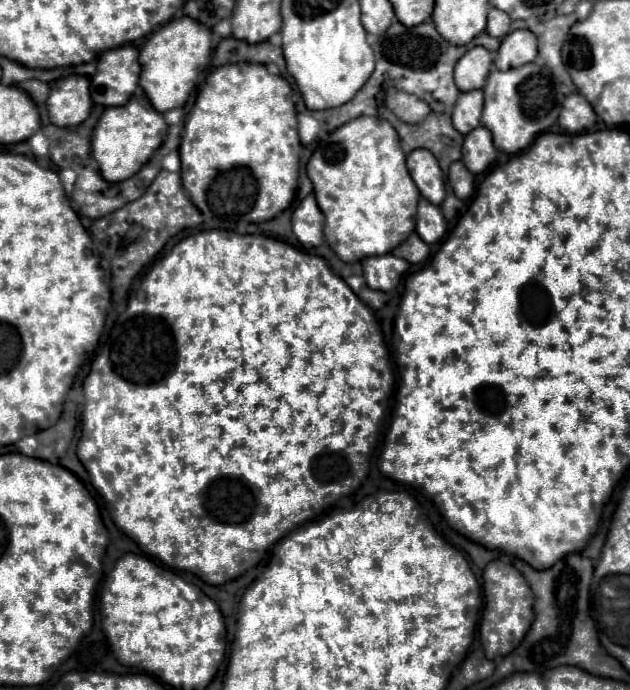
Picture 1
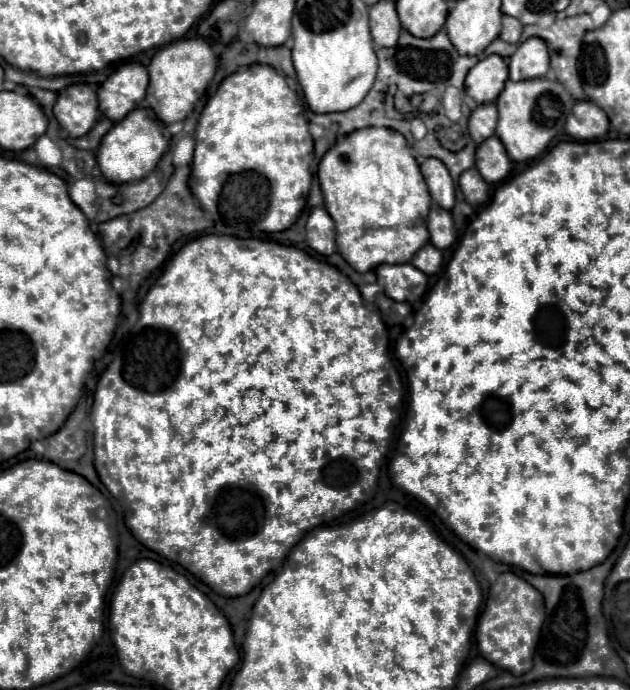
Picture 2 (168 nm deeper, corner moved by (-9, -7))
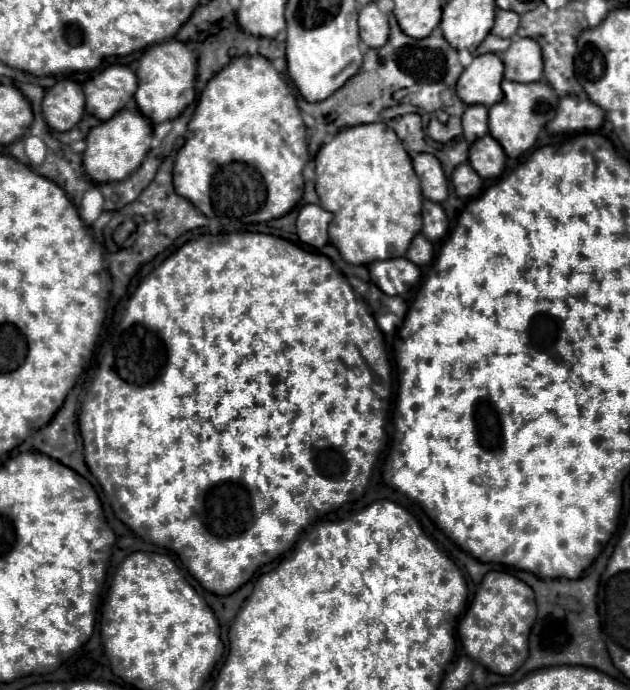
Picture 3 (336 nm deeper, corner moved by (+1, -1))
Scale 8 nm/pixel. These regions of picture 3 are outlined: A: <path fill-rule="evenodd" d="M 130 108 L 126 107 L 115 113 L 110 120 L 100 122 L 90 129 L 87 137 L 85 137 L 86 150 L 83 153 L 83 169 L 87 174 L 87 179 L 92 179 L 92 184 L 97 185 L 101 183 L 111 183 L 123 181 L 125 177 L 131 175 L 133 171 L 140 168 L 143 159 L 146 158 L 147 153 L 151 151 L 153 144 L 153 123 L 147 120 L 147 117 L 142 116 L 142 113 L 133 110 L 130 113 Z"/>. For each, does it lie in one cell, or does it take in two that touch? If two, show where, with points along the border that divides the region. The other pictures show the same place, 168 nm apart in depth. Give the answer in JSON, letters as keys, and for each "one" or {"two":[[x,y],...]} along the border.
{"A":"one"}

